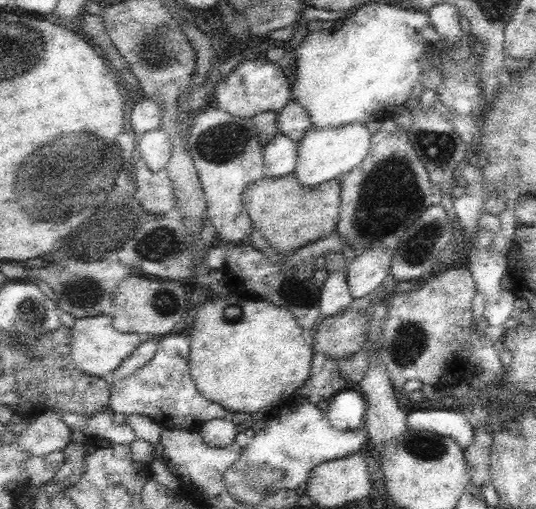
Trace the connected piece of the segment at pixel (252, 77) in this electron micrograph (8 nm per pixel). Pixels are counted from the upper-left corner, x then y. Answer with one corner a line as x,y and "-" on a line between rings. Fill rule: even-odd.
264,56
262,59
244,59
240,62
219,82
214,96
218,109
236,117
251,118
268,110
279,112
292,99
289,86
289,80
283,69

